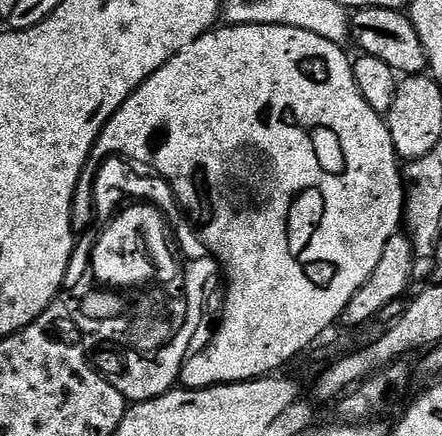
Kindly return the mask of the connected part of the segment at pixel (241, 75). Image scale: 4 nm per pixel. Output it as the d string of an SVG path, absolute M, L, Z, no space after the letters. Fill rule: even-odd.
M219 25L209 34L200 36L192 44L188 44L188 48L176 52L176 56L172 56L172 60L168 60L164 68L152 72L152 76L148 76L148 80L144 80L144 84L140 84L140 88L136 88L136 92L132 92L132 96L128 96L128 100L124 100L124 104L111 116L92 148L91 163L102 162L106 168L120 168L124 178L132 177L135 172L150 174L153 171L158 175L160 178L155 184L155 197L158 204L166 210L172 210L177 202L182 205L189 225L215 258L206 256L206 266L210 270L210 276L214 274L214 268L218 264L231 271L232 303L226 311L224 336L219 336L217 344L210 346L209 352L202 354L201 360L195 360L192 368L186 369L185 389L187 390L203 390L209 386L232 382L253 382L256 376L270 376L281 371L278 369L285 362L292 361L301 350L309 351L319 341L317 338L333 322L337 323L341 319L344 308L348 308L352 296L356 296L356 292L368 280L368 276L376 272L376 264L380 264L380 256L384 253L384 244L388 244L388 240L392 240L394 233L403 225L406 208L404 174L400 169L398 153L394 151L390 130L386 126L385 117L368 108L368 100L360 96L360 88L356 88L351 59L349 57L346 59L346 54L342 50L345 49L339 43L324 40L324 36L316 36L316 32L304 32L304 28ZM252 144L257 144L258 150L266 150L266 154L270 154L270 162L274 162L274 190L270 190L270 198L262 194L262 190L272 188L272 184L268 178L264 178L266 176L264 162L260 162ZM189 166L200 166L201 172L206 174L206 177L201 177L196 171L190 170Z

